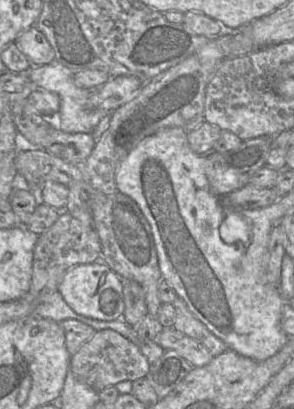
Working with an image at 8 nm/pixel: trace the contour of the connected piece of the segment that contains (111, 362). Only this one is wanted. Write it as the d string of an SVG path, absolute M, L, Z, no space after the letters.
M112 329L96 331L70 359L70 370L75 378L97 392L122 381L136 381L149 373L151 364L139 347Z

